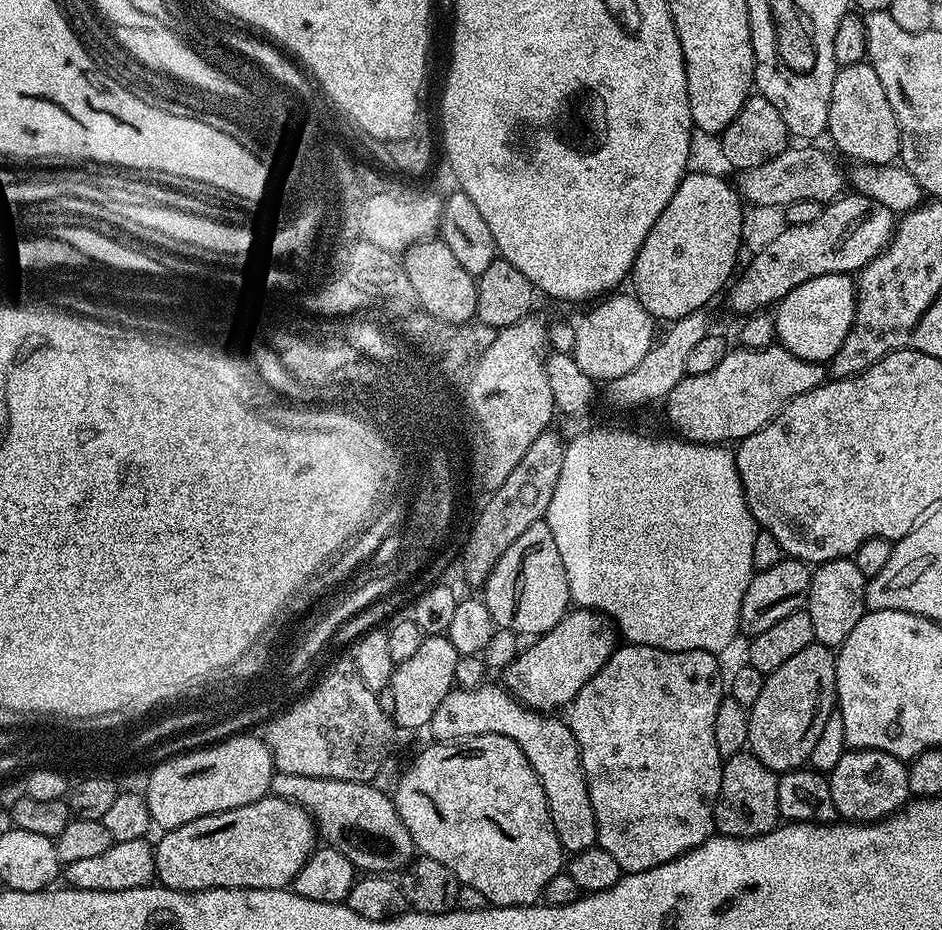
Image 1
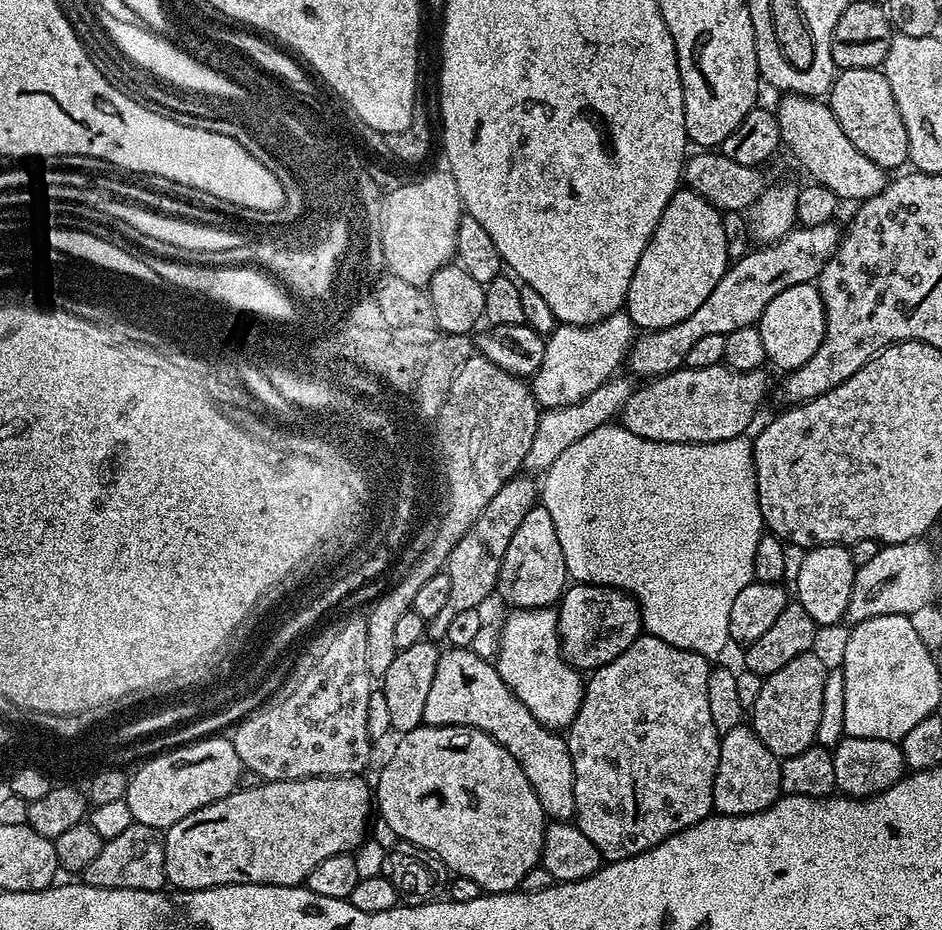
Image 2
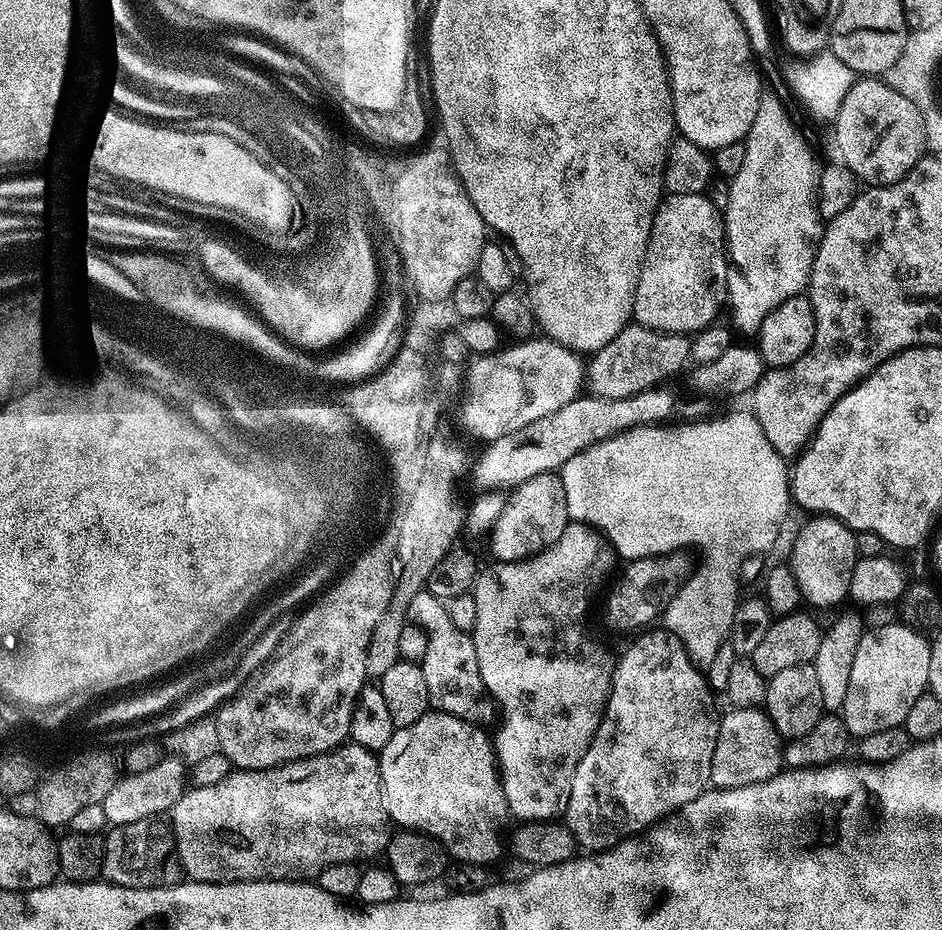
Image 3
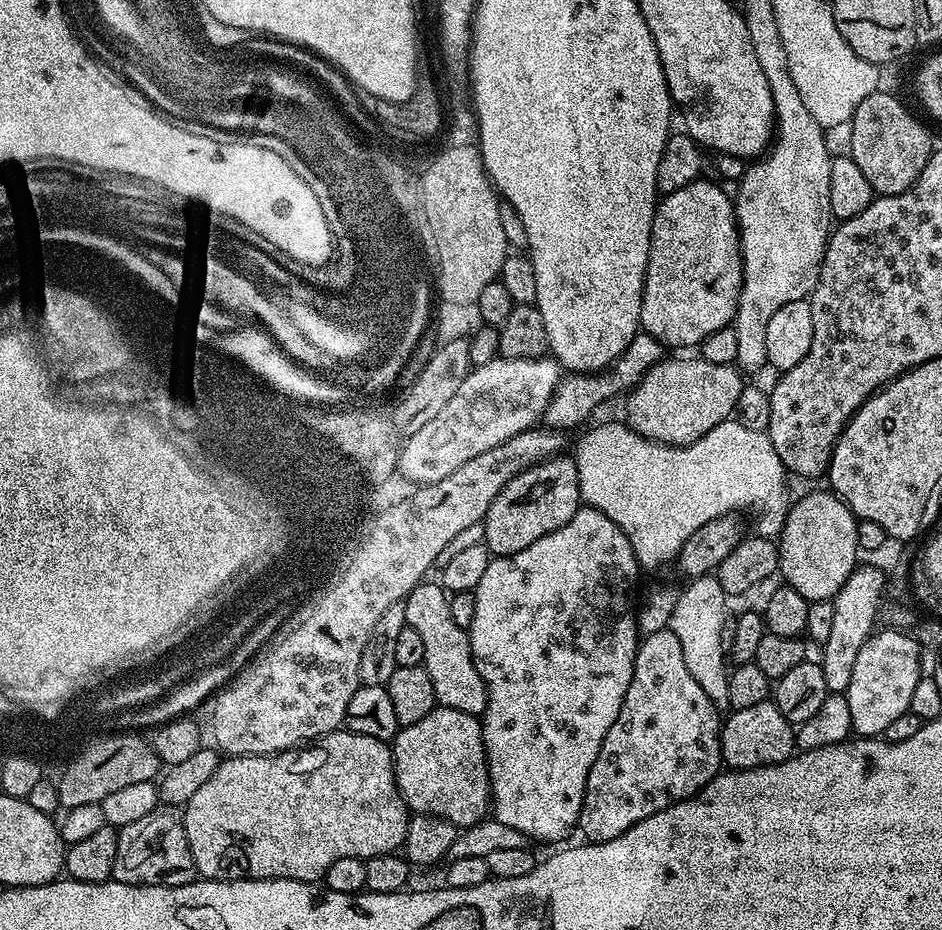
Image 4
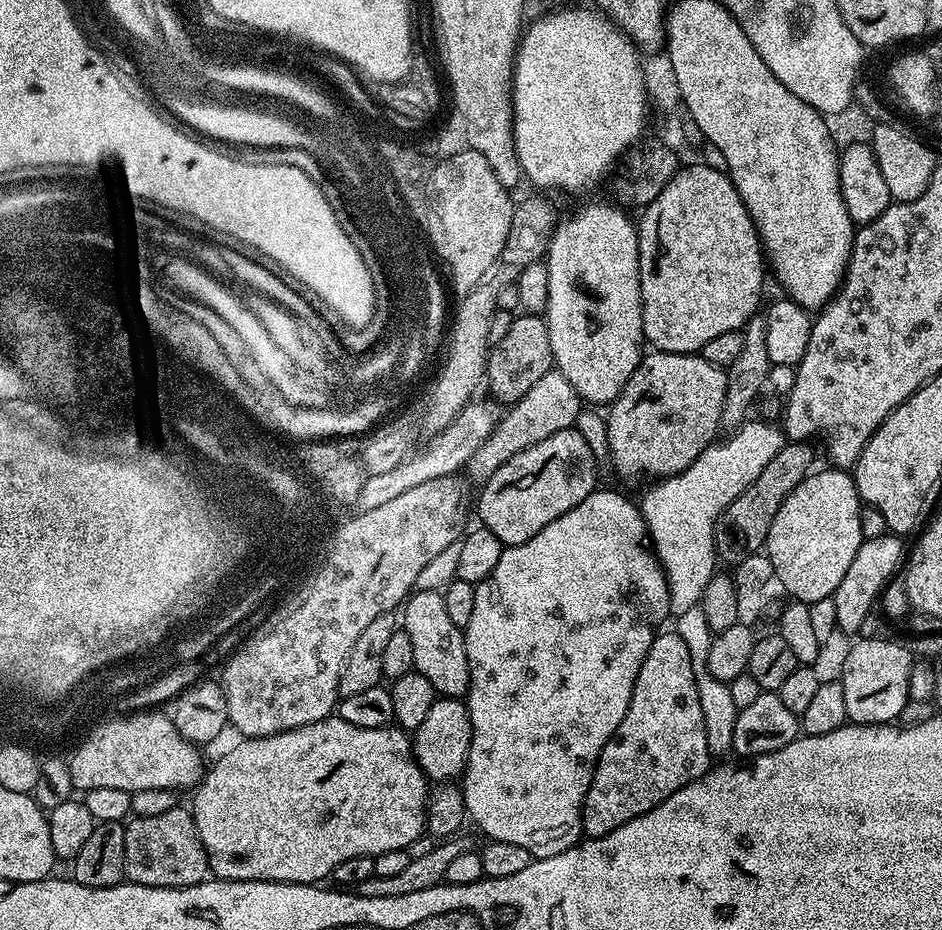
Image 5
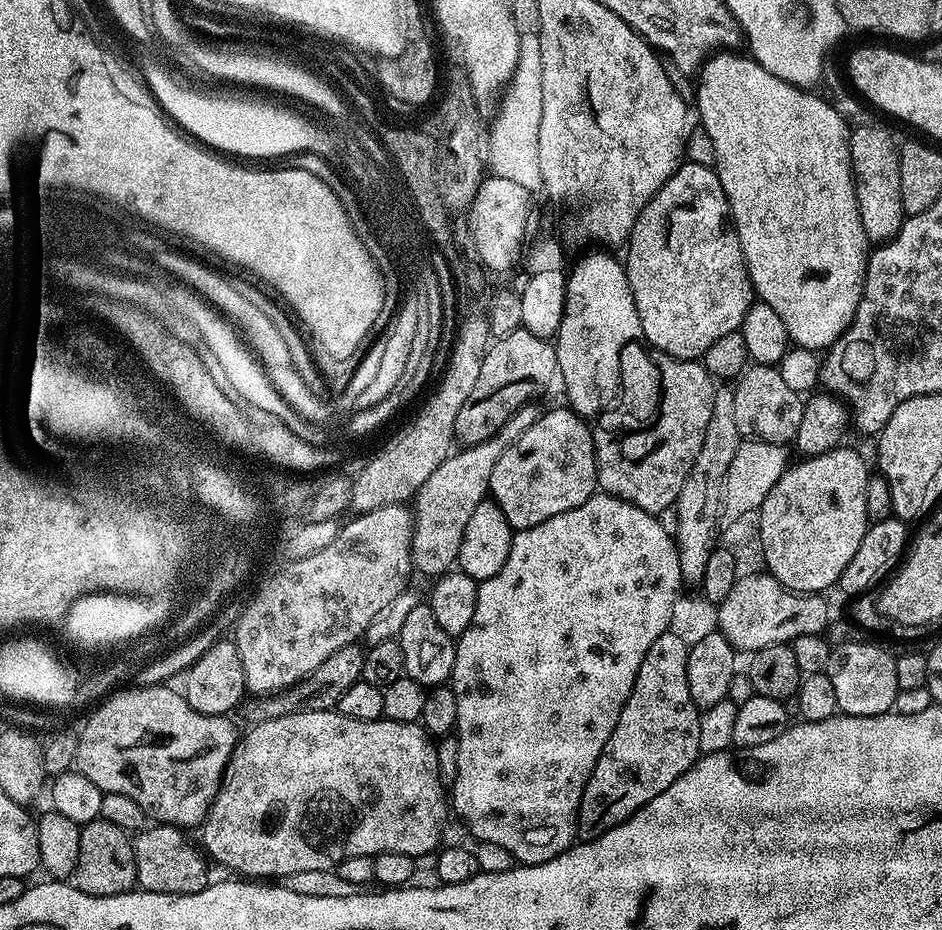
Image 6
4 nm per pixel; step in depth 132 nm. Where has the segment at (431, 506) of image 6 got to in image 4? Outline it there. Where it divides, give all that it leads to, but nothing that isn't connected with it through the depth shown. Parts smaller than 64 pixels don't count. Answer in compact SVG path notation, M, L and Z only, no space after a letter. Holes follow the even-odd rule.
M643 330L637 332L628 349L603 372L573 372L565 375L546 406L542 417L543 423L557 430L569 430L568 428L574 428L578 424L587 425L593 419L591 416L595 408L602 407L611 396L616 396L619 392L621 394L631 392L636 387L636 383L651 368L665 359L665 356L665 345L655 340L649 332Z

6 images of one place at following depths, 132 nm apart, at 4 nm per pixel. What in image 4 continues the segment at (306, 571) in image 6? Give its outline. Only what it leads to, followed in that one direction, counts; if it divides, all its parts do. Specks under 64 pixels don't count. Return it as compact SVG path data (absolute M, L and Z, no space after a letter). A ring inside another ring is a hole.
M547 426L528 428L486 450L486 454L470 458L470 462L458 466L454 474L446 474L446 478L438 482L417 487L413 496L405 495L383 509L375 531L366 534L355 545L347 573L322 598L308 604L295 619L285 619L279 625L281 628L269 635L267 647L211 697L212 709L208 712L208 724L212 727L211 743L228 756L273 756L275 752L291 752L337 731L347 721L346 706L350 706L350 698L354 698L362 686L358 664L362 662L362 650L366 650L366 642L374 626L378 626L378 618L382 618L390 606L401 603L410 590L427 577L424 575L434 568L438 554L462 530L483 521L490 510L490 502L498 498L502 486L506 486L512 476L561 455L565 451L564 436L563 431Z

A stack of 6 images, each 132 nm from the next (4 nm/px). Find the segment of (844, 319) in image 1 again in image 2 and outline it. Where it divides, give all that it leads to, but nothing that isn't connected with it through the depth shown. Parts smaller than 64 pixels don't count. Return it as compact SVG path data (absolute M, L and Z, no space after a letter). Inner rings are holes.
M815 283L799 284L774 294L766 310L762 310L758 327L762 334L762 346L766 346L771 363L776 363L783 370L791 370L810 362L818 346L822 346L826 331L824 302L819 287Z

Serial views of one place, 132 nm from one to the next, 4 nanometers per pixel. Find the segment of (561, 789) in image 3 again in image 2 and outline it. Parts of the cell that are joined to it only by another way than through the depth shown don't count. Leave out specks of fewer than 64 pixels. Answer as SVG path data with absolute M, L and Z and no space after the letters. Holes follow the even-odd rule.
M551 607L512 610L500 628L500 649L494 665L502 682L545 728L564 730L575 720L586 684L560 651L558 616Z

